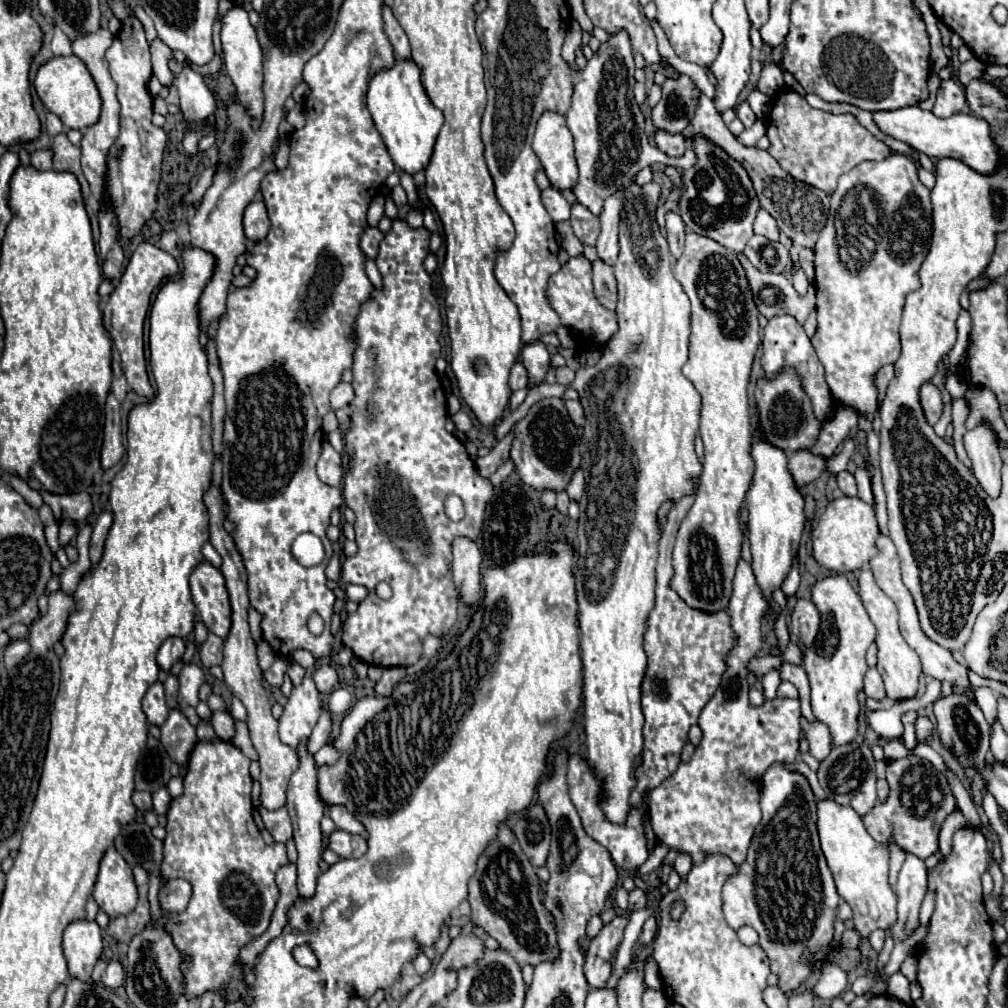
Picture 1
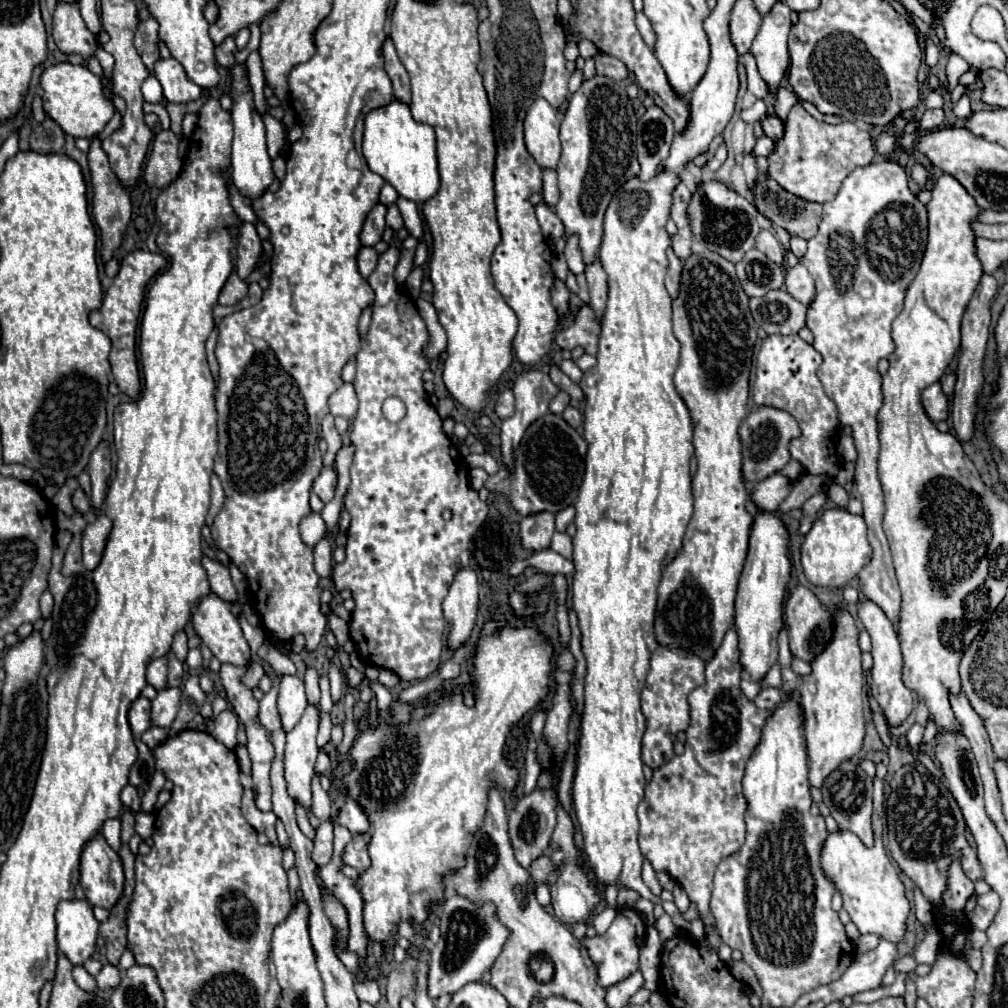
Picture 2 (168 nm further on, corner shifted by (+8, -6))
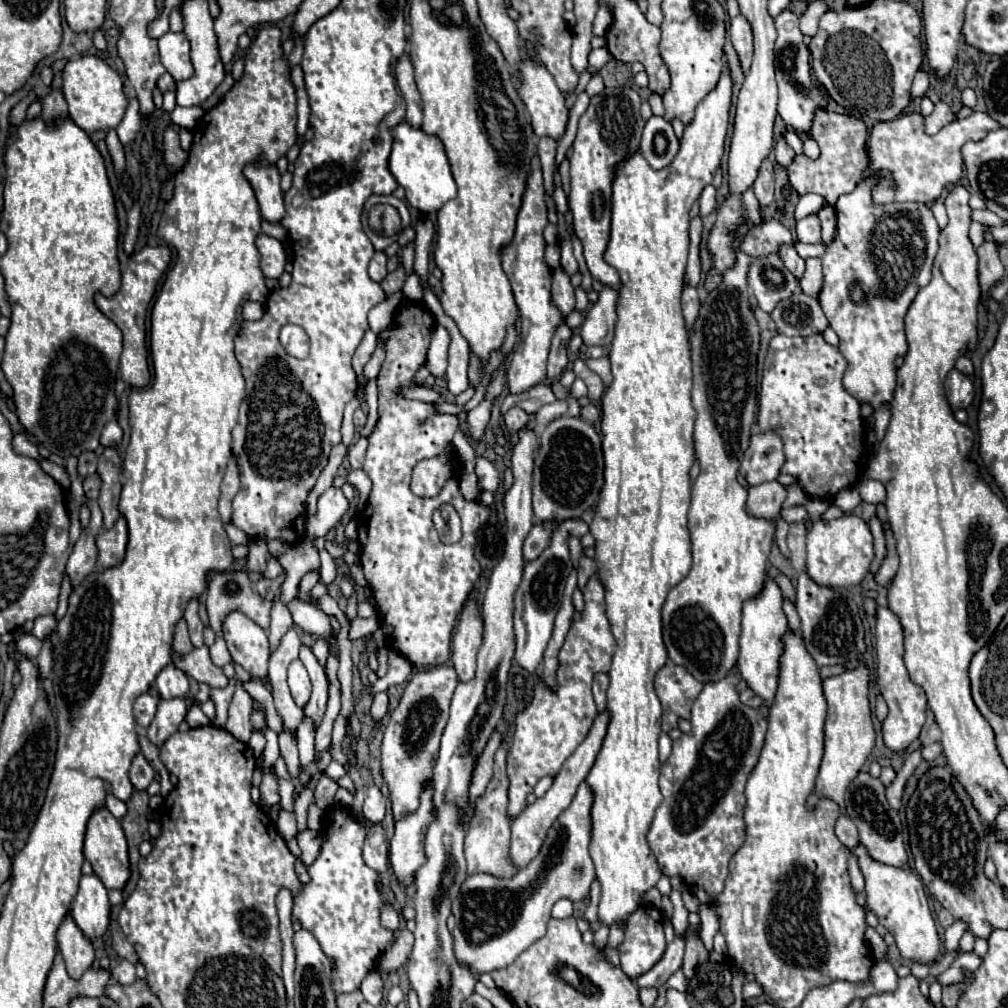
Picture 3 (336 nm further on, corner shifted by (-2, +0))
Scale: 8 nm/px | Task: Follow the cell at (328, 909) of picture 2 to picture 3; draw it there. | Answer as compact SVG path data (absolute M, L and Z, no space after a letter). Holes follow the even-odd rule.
M330 808L324 828L328 828L326 842L320 856L308 868L310 882L304 884L302 894L294 898L292 918L316 936L328 958L336 960L332 986L340 994L358 990L362 978L374 970L376 958L394 940L394 934L380 926L380 906L386 900L394 902L394 894L392 890L378 890L380 876L362 860L366 828L356 822L348 810Z

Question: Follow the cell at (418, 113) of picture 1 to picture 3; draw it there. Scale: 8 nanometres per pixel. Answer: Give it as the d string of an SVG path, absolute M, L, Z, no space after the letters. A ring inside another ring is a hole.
M406 120L390 128L392 134L392 152L388 158L388 168L396 182L406 190L406 200L416 210L430 214L440 210L442 204L456 196L456 182L452 178L450 162L444 152L444 144L438 136L426 134L420 128L414 128Z

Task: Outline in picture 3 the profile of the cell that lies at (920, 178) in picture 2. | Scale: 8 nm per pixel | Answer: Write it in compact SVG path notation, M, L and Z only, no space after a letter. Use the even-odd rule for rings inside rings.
M910 112L902 114L890 122L876 122L868 138L868 156L872 170L888 168L892 170L892 182L880 182L874 188L874 202L934 202L948 184L956 184L962 176L962 156L960 148L968 140L982 140L986 132L998 130L996 122L988 112L972 112L966 118L958 118L944 126L938 134L928 136L922 126L922 114ZM896 182L896 190L892 184Z

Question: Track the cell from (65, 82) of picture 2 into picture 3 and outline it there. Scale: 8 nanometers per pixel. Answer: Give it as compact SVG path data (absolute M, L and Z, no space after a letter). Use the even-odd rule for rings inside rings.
M80 56L70 60L62 70L62 94L68 102L70 118L86 132L116 128L128 108L128 100L122 92L122 78L98 56Z

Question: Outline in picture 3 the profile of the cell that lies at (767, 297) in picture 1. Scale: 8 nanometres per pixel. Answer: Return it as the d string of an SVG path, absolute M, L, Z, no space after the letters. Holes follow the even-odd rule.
M796 290L790 298L776 304L770 312L780 334L786 336L810 336L818 334L828 326L828 320L816 298Z

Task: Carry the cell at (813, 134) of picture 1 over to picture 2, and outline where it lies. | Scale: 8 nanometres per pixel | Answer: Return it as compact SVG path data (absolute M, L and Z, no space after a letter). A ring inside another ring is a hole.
M798 102L792 106L790 114L788 114L788 124L784 126L784 138L776 144L776 150L768 156L770 162L770 172L768 176L772 180L776 180L786 192L792 192L794 196L800 196L802 200L808 202L830 202L836 198L840 184L844 182L844 178L858 166L868 166L874 158L876 150L874 150L874 142L868 130L860 130L854 122L840 122L840 124L826 124L816 120L814 116L810 116L804 106Z

